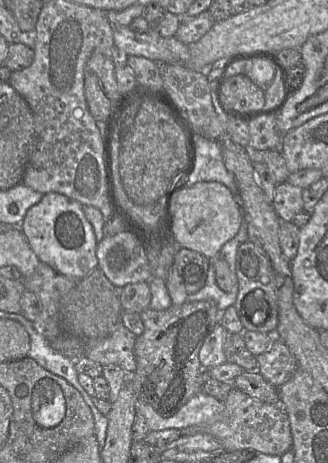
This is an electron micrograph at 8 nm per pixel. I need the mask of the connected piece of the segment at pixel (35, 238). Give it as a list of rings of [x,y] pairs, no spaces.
[[[44,194],[37,204],[27,210],[22,231],[39,260],[66,277],[81,279],[98,267],[98,242],[82,211],[82,204],[64,194]]]

